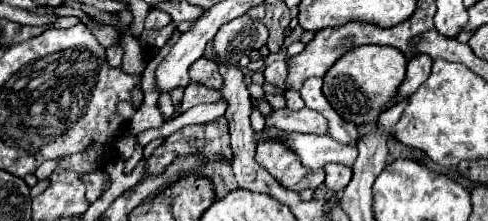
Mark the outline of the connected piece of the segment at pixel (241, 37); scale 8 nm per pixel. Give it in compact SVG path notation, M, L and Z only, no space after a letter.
M249 16L235 18L217 32L213 38L213 52L217 62L227 66L239 66L241 56L249 56L251 50L259 50L267 42L267 28Z

